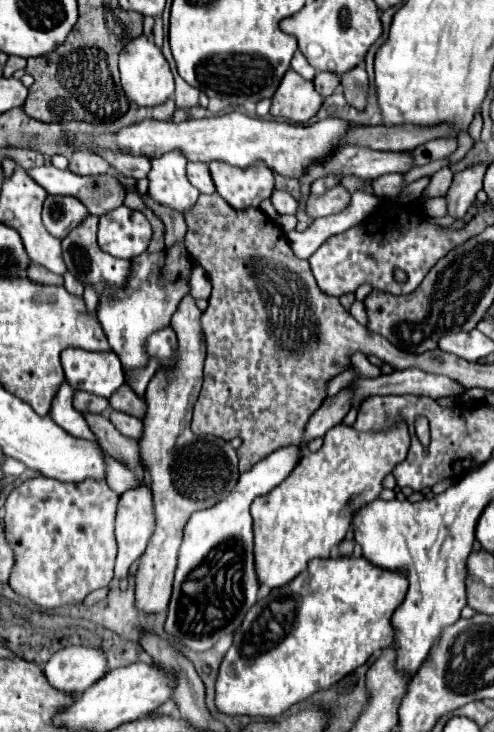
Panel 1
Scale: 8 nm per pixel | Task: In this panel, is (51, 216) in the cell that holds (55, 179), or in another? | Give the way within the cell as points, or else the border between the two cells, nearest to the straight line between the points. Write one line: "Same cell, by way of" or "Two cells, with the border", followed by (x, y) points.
Two cells, with the border (49, 195), (73, 196), (74, 198), (79, 198), (82, 201), (82, 204), (84, 204), (84, 206), (88, 209), (89, 214)

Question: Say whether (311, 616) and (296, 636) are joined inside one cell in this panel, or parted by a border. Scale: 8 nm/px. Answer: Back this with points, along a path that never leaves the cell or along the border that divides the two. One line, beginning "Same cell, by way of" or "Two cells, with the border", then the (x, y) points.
Same cell, by way of (304, 625)

